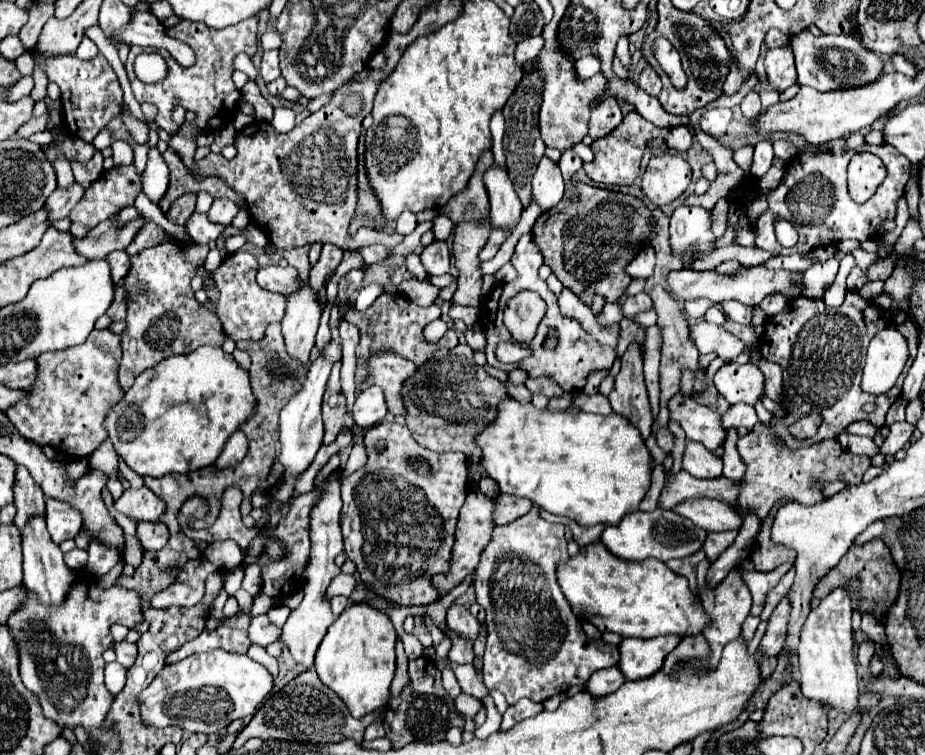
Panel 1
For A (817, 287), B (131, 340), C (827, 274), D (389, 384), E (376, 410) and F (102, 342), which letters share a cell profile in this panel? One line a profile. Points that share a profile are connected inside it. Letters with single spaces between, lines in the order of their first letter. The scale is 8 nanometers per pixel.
A C
B
D
E
F

